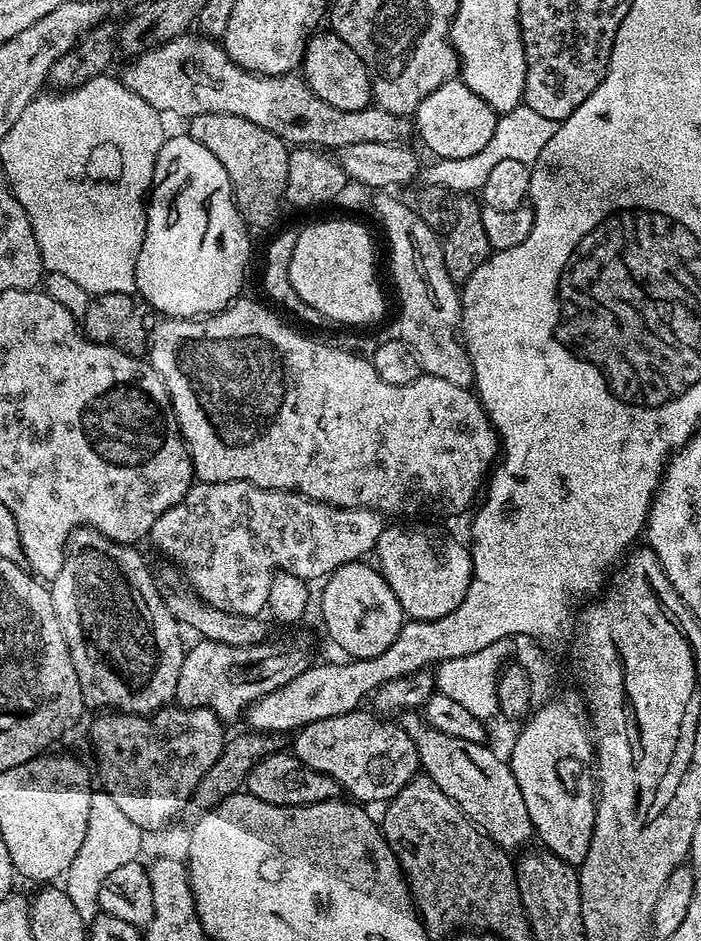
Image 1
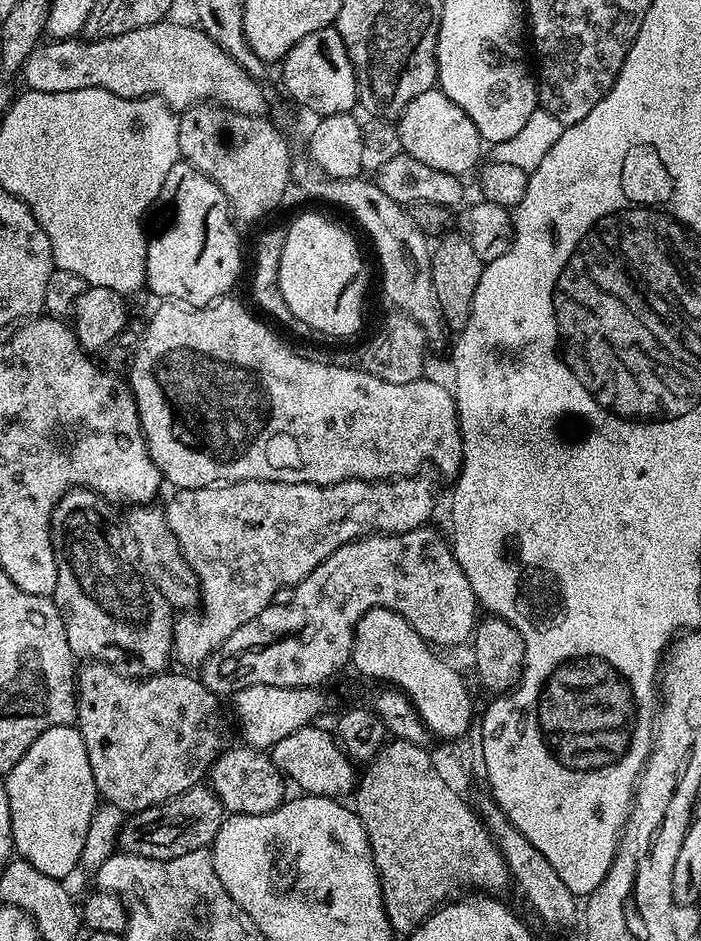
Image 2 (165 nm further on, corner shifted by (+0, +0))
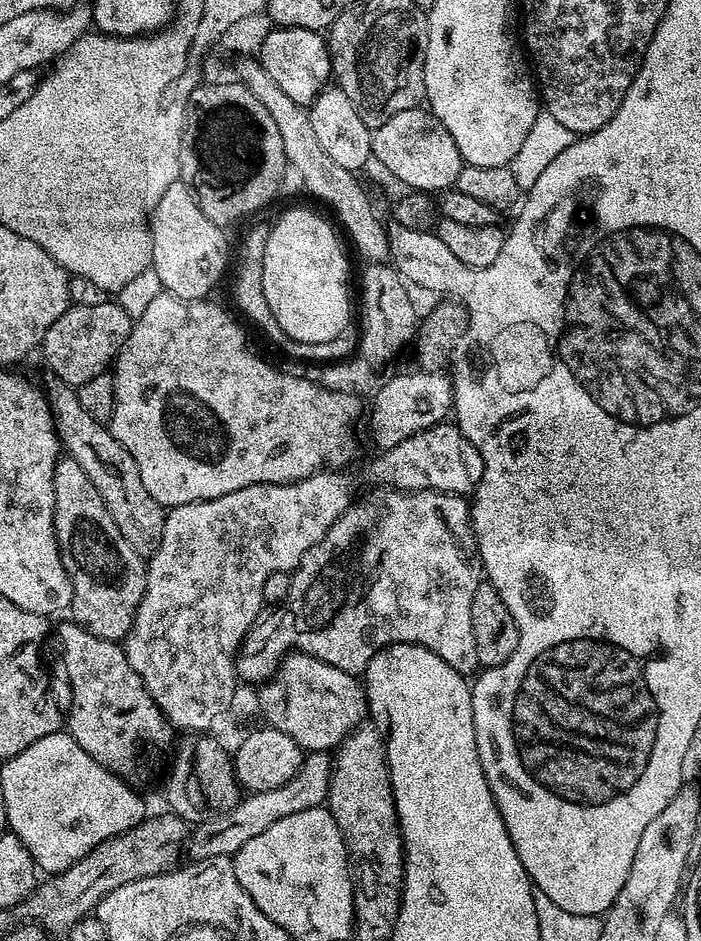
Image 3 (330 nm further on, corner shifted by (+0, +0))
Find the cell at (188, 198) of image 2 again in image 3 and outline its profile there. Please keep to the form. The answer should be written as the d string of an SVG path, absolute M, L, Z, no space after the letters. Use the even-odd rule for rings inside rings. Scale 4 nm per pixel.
M177 178L170 186L166 186L166 194L158 202L150 217L152 230L152 267L161 279L163 291L179 300L202 300L208 291L219 282L228 268L228 240L224 237L225 229L219 224L210 222L206 214L202 214L202 206L196 200L192 189Z

